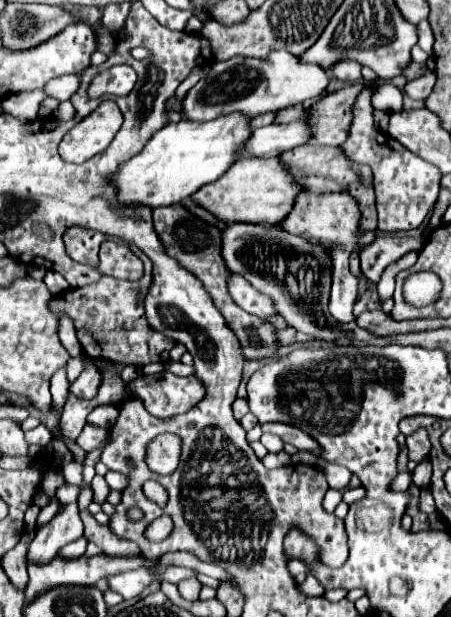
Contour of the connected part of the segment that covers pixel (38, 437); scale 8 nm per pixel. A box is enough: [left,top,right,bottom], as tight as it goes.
[26,423,52,447]

